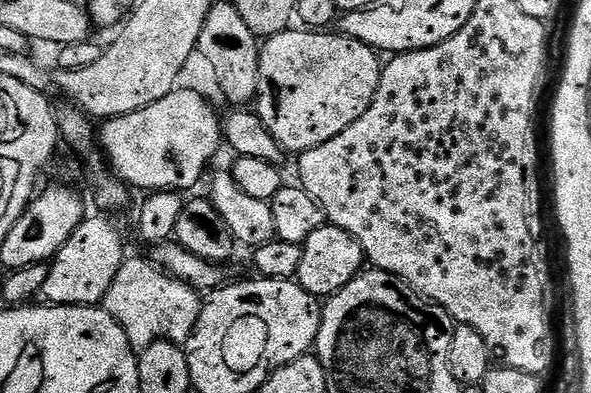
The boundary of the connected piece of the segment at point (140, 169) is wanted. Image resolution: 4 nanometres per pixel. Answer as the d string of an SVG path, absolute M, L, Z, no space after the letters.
M175 87L156 103L128 115L103 120L100 125L100 149L113 176L135 190L183 191L202 177L210 160L223 144L220 113L194 89Z

